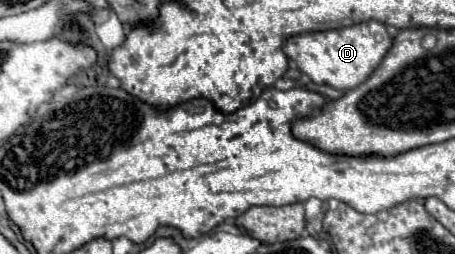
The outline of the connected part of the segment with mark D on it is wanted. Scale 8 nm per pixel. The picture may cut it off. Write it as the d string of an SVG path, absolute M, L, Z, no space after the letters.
M366 21L344 29L316 31L290 37L284 45L284 53L296 61L298 69L306 73L312 83L350 91L370 77L370 73L380 65L382 57L388 53L390 45L392 37L388 35L386 25L380 21Z

